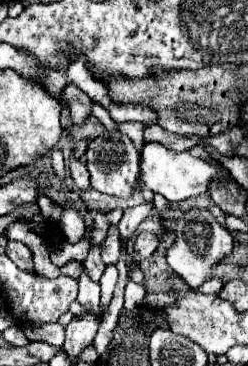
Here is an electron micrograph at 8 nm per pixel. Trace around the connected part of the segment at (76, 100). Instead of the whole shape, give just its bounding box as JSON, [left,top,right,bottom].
[65,83,91,125]

